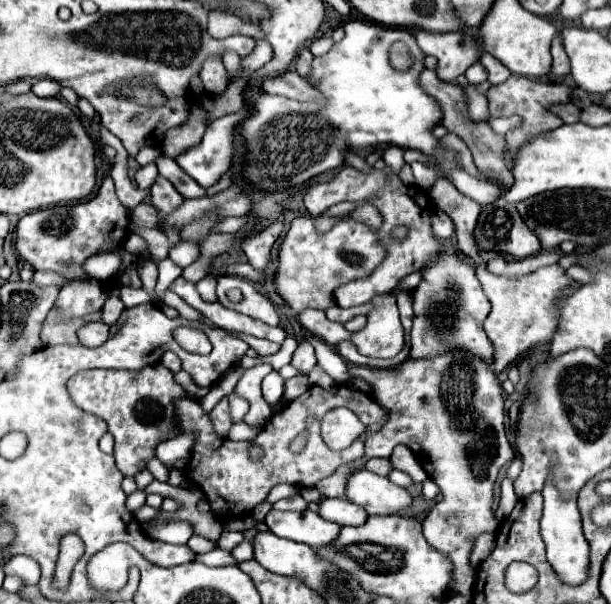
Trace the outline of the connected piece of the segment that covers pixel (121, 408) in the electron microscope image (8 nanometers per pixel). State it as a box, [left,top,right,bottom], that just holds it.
[67,363,190,475]

